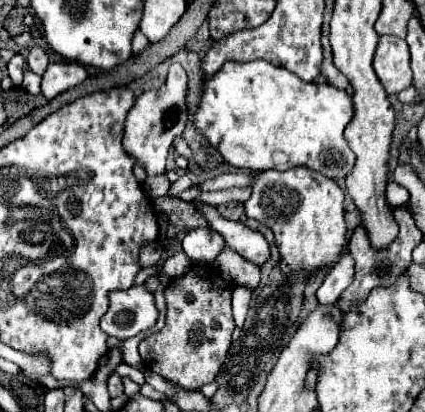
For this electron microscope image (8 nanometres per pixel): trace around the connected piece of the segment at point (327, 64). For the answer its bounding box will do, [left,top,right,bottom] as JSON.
[322,17,348,89]

